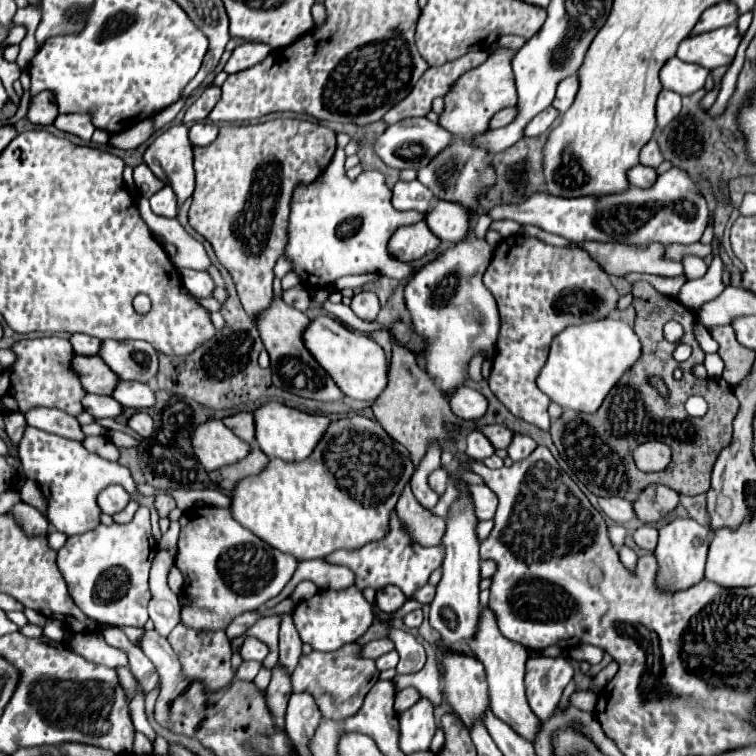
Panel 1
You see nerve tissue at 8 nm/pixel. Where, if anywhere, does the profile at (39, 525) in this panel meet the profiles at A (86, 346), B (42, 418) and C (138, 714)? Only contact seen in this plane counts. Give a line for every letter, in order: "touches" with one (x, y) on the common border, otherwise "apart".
A: apart
B: apart
C: apart

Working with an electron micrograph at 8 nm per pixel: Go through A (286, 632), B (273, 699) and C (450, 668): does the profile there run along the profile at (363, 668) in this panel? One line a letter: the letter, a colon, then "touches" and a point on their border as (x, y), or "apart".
A: touches (296, 664)
B: touches (290, 683)
C: apart

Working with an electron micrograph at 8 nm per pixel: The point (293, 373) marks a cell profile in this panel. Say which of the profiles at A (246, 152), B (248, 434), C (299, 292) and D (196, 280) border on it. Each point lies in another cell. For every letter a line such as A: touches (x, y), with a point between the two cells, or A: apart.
A: touches (264, 308)
B: apart
C: touches (292, 305)
D: apart

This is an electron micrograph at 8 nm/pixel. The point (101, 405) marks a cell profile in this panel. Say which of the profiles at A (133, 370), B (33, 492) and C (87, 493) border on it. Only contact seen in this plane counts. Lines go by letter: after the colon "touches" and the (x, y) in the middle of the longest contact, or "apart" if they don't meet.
A: apart
B: apart
C: apart

